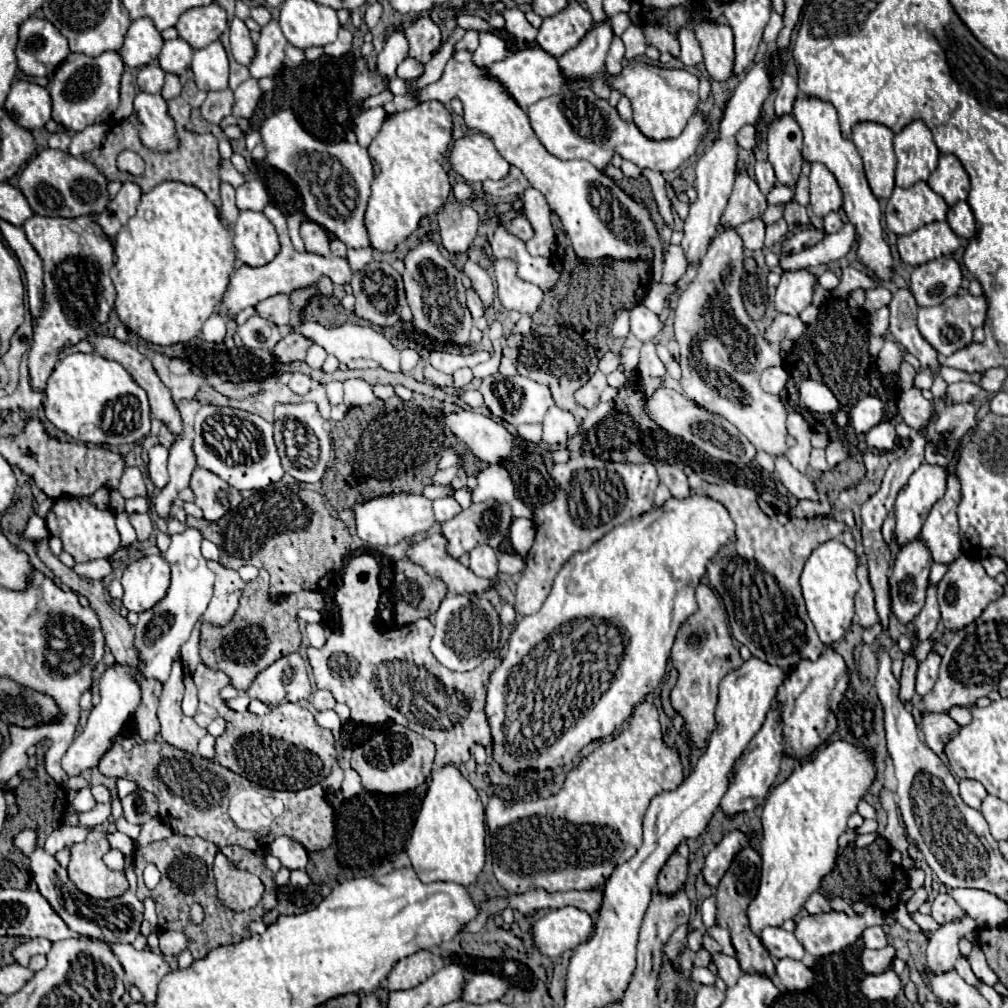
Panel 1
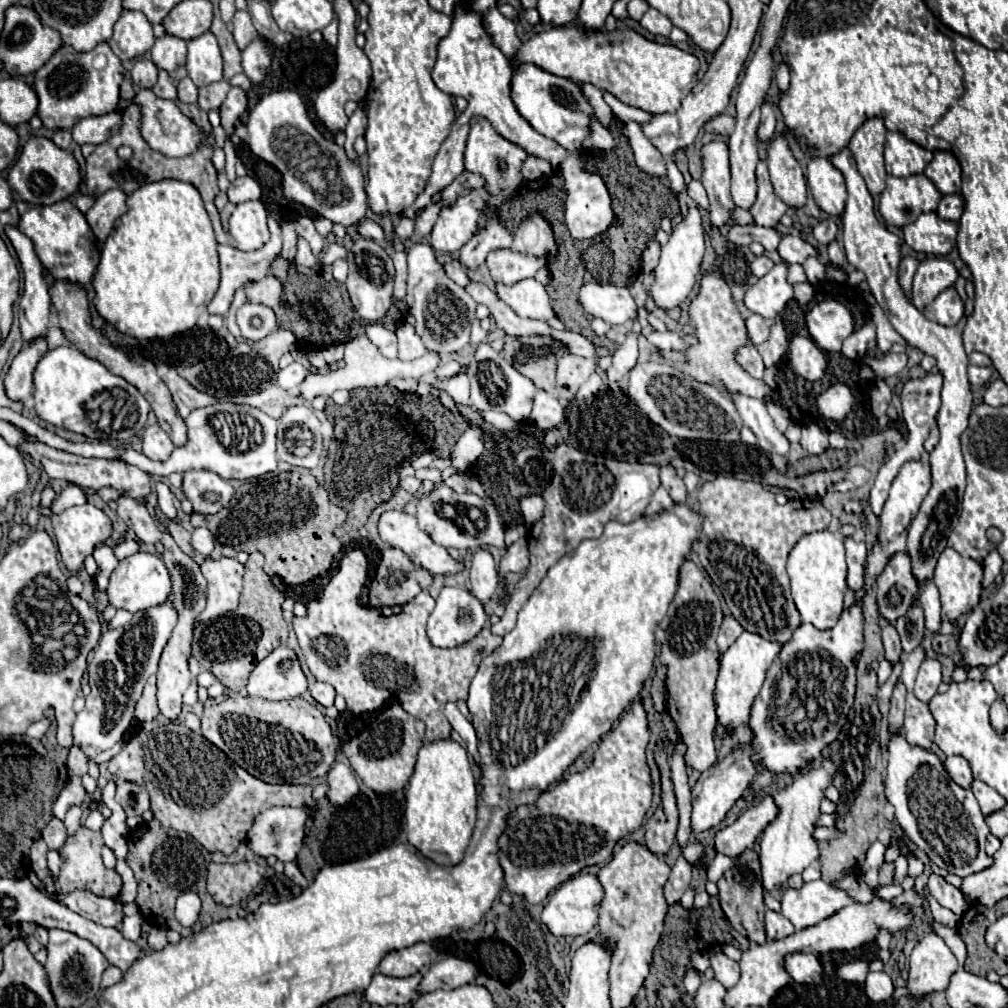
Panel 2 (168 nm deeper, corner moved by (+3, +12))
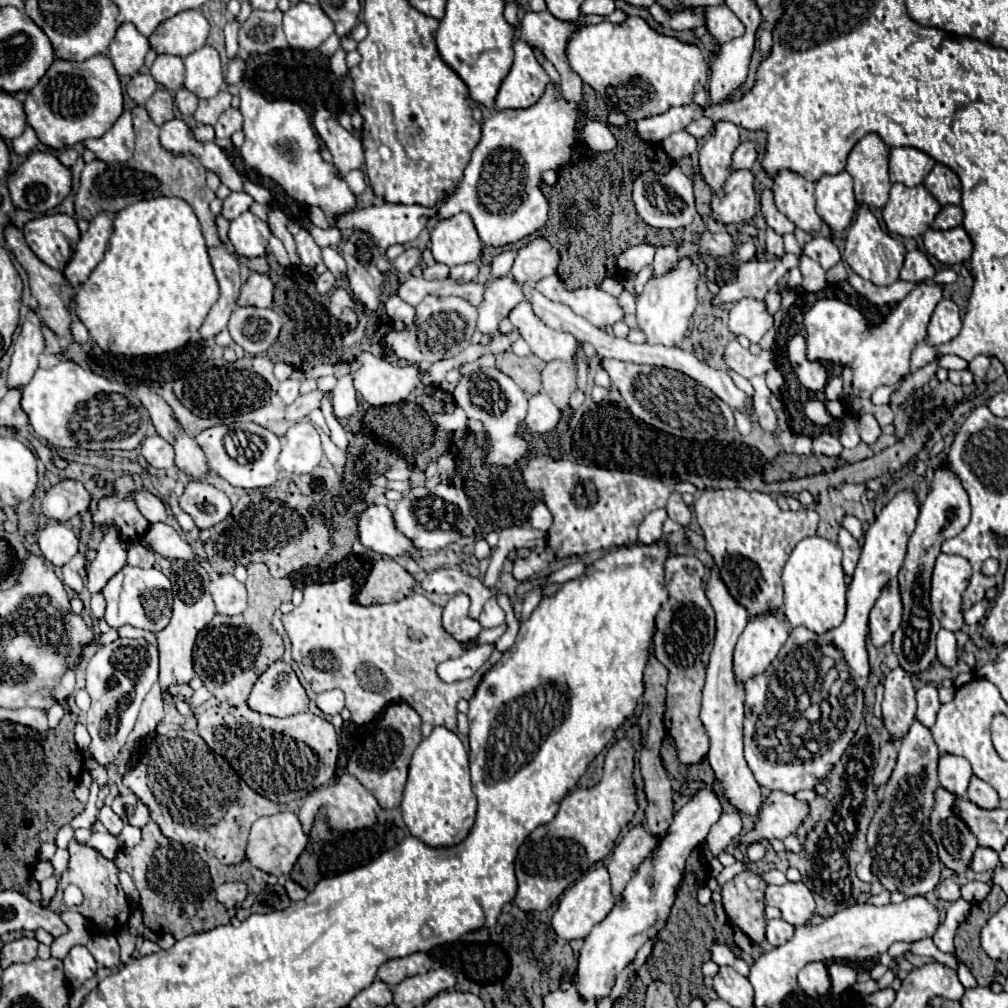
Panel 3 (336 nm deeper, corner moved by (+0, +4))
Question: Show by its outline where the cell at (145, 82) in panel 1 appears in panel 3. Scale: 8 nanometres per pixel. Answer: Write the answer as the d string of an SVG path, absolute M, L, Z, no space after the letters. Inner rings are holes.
M145 72L135 74L127 84L127 94L135 104L145 104L155 90L157 90L157 82L153 80L151 74L145 74Z

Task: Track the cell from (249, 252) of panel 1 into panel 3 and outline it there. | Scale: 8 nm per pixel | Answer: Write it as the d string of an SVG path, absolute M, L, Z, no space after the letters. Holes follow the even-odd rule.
M243 212L229 226L229 240L237 254L255 258L263 256L267 248L267 240L271 238L269 226L251 212Z

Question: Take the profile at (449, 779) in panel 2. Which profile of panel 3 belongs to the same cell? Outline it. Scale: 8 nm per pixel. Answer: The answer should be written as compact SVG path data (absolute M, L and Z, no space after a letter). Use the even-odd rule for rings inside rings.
M437 726L421 740L409 764L401 812L410 834L427 846L453 846L467 836L475 822L477 800L471 790L467 750L455 732Z

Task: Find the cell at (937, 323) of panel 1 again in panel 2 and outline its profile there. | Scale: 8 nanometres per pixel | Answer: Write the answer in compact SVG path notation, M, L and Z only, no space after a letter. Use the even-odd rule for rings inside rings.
M948 288L936 296L936 300L922 310L924 318L938 322L942 326L954 326L964 316L964 302L956 288Z

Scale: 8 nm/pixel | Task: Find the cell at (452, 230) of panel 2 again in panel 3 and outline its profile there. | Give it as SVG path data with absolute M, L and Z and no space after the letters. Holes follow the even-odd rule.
M465 212L449 220L439 220L431 232L431 252L435 262L449 268L477 262L481 256L481 240L473 220Z

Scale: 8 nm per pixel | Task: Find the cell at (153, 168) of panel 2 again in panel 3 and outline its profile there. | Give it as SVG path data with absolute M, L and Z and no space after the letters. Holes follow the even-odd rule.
M135 106L131 110L133 114L133 128L135 128L135 154L123 164L107 164L103 160L93 160L85 164L81 172L81 186L75 196L75 216L83 220L93 220L99 212L119 212L125 206L145 200L145 198L159 198L159 196L177 196L183 198L199 218L203 238L207 246L217 246L217 226L215 218L209 212L209 202L215 198L215 194L205 184L207 170L195 160L195 156L175 156L173 152L167 152L159 144L159 126L155 126L143 106Z

